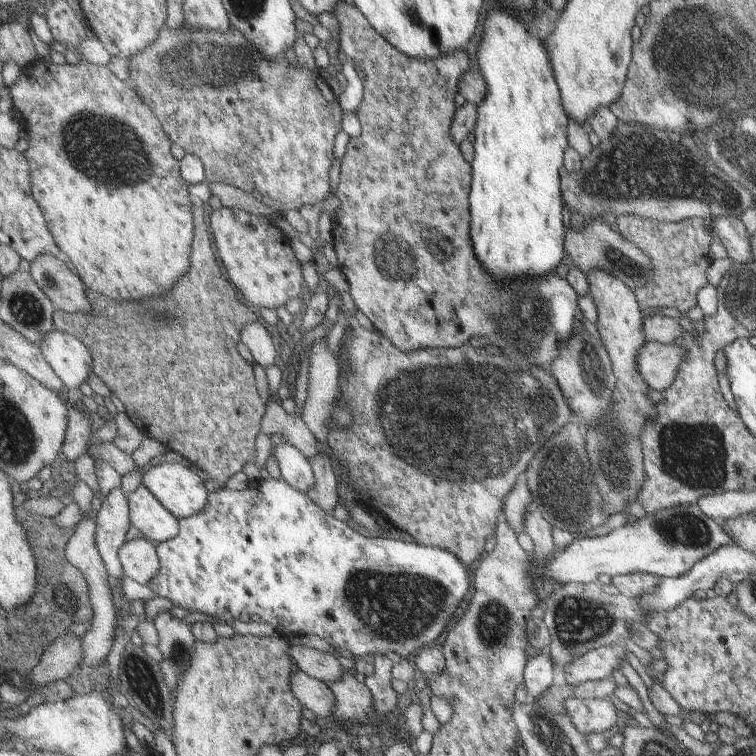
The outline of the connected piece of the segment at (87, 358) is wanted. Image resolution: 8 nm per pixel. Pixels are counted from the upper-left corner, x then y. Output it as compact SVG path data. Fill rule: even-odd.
M55 328L45 333L39 346L67 388L79 388L95 370L95 354L71 333Z

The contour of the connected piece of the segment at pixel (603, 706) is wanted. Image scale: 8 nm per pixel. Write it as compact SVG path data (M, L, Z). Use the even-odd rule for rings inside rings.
M568 697L563 702L564 713L573 718L576 726L583 734L602 733L616 722L616 714L611 701L607 699L577 699Z

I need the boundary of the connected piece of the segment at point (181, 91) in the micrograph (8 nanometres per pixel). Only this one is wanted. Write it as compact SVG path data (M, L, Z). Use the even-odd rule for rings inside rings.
M185 23L178 29L164 25L160 30L159 38L145 50L133 55L128 61L130 61L130 73L127 82L130 86L134 86L135 92L154 110L172 142L185 149L187 154L195 154L203 161L209 182L227 182L240 186L247 192L249 188L267 188L267 190L271 190L271 198L275 202L279 202L279 207L283 208L283 213L287 210L297 210L305 204L311 206L311 204L323 200L323 196L327 194L327 186L329 186L327 170L331 166L333 138L342 129L342 126L339 126L339 122L342 122L342 110L338 100L335 100L335 96L331 94L329 86L325 84L326 80L323 80L317 69L312 71L302 67L299 63L290 65L287 60L283 60L279 64L277 62L271 64L271 62L263 60L262 54L250 44L241 30L235 29L233 26L222 33L209 29L187 29Z

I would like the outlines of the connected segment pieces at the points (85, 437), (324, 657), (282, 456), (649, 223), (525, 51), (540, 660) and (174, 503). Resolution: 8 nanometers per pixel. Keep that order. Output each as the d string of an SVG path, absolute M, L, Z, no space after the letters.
M70 406L70 419L68 433L64 444L63 453L67 460L75 462L89 452L91 432L91 422L89 422L88 414L81 414L79 410Z
M290 644L289 654L293 657L293 662L296 662L299 671L325 684L342 677L346 670L339 665L336 656L307 646Z
M287 443L274 446L273 451L281 478L298 491L309 490L314 483L314 478L308 460L296 448Z
M616 216L614 229L643 251L652 262L652 281L640 289L631 289L636 295L642 318L651 315L653 308L675 307L685 313L695 305L696 294L706 285L705 262L711 261L708 253L711 216L685 218L679 222L657 222L643 216Z
M501 8L487 10L482 30L475 62L487 90L483 100L475 106L473 190L468 190L468 210L473 210L473 226L470 226L472 249L483 268L501 285L513 281L509 276L519 278L529 274L541 279L541 275L553 271L563 256L559 168L563 164L563 150L567 148L565 128L569 120L563 112L549 56L541 46L541 40L531 36L517 16L511 16Z
M546 649L539 650L535 656L526 658L522 683L527 689L527 702L552 689L553 669L552 658Z
M161 463L143 468L141 484L145 485L178 519L199 514L208 506L211 493L207 490L201 476L185 464Z

